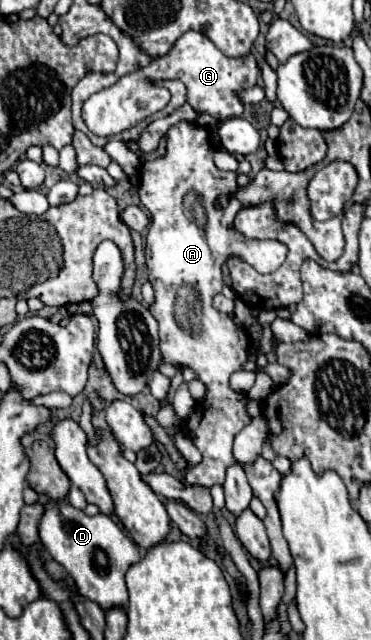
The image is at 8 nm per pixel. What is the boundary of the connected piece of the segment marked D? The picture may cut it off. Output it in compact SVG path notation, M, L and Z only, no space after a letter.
M47 500L45 512L39 518L39 538L45 552L65 566L83 596L97 602L103 610L127 606L125 574L141 556L135 542L131 542L131 538L127 538L107 514L99 512L95 516L87 516L65 500Z

